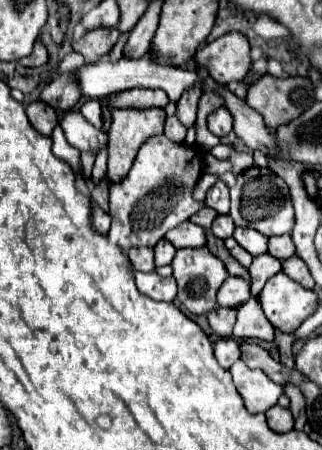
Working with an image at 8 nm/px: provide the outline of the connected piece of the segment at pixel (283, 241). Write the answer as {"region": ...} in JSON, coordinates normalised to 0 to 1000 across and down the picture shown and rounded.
{"region":[[[870,522],[870,527],[839,527],[832,531],[832,562],[870,580],[901,576],[913,567],[913,544],[901,522]]]}

